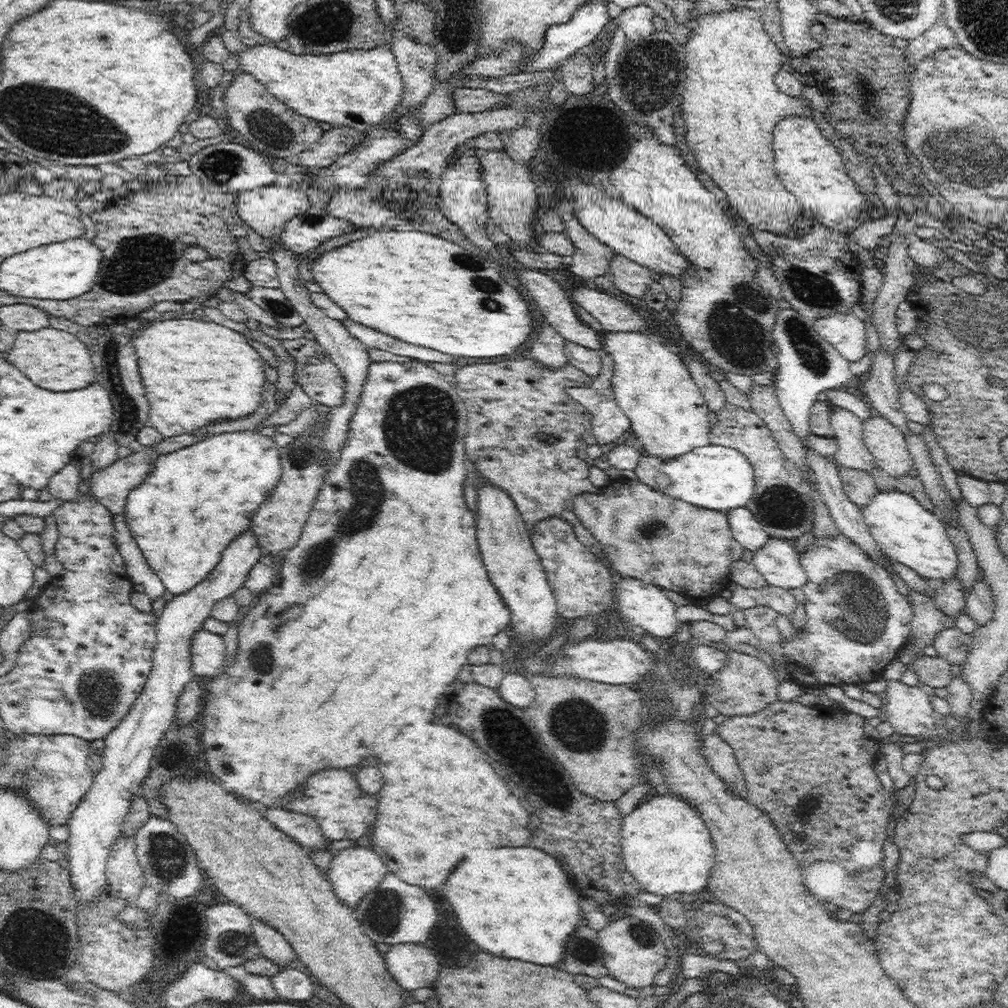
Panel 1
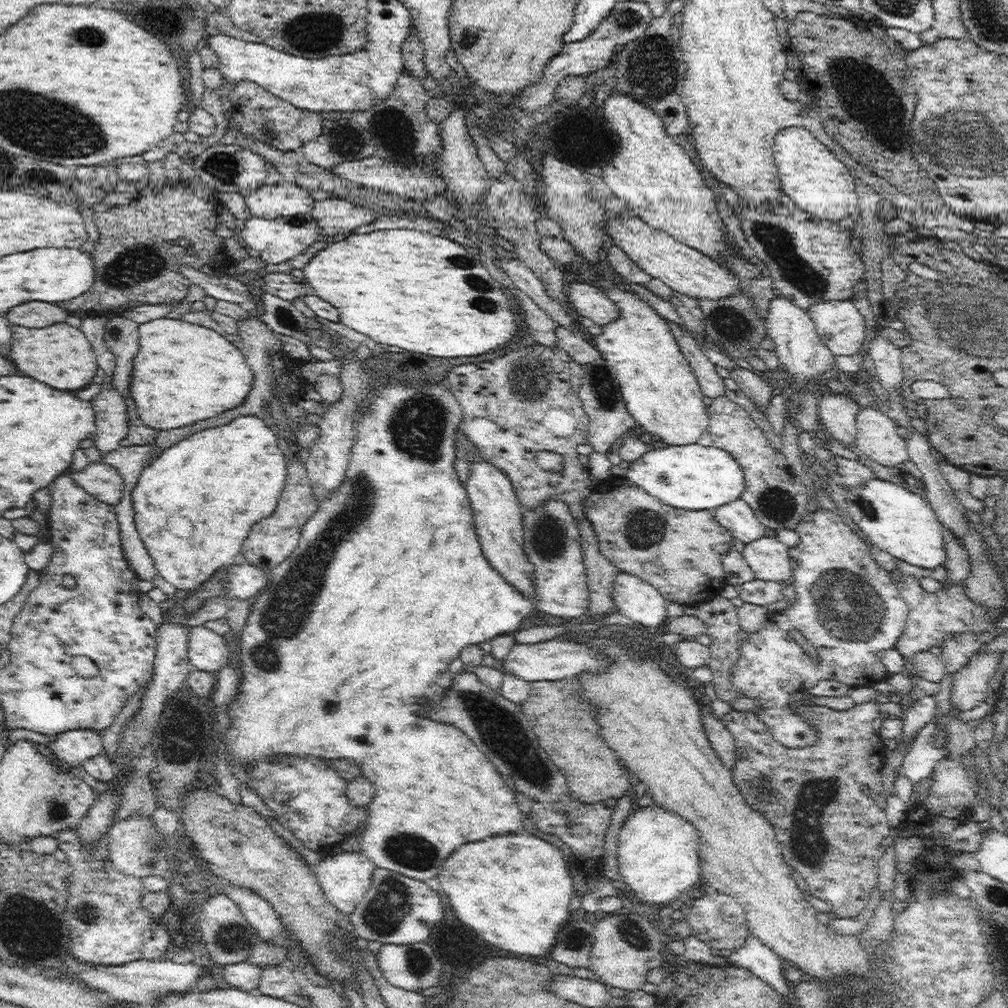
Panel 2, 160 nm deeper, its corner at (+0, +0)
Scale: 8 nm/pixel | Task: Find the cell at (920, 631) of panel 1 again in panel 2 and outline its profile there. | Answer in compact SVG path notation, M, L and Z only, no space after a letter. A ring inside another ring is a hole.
M900 561L897 568L901 574L901 579L896 583L901 596L908 604L909 620L906 632L902 636L896 649L904 658L912 658L919 652L927 651L929 648L938 647L943 644L946 636L957 633L978 633L990 628L989 622L985 620L985 611L966 599L962 592L963 587L957 586L949 591L936 591L930 593L920 585L920 580L931 576L940 583L946 578L944 567L938 567L933 571L914 566L910 563Z

